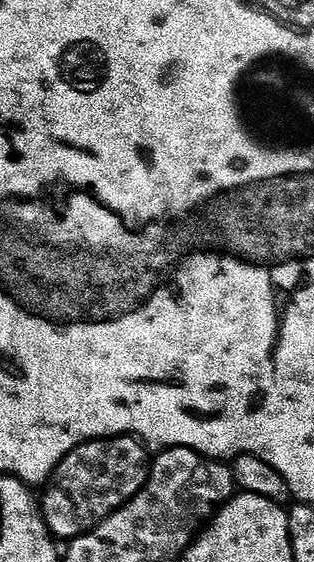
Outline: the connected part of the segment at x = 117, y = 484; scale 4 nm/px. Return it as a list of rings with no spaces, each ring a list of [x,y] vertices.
[[[132,435],[108,436],[106,440],[90,440],[81,446],[77,446],[73,451],[71,451],[71,453],[55,467],[55,473],[51,475],[51,479],[48,480],[45,485],[45,491],[47,491],[47,493],[44,494],[43,500],[41,496],[43,521],[46,522],[47,528],[50,530],[52,537],[59,542],[73,541],[78,538],[78,536],[83,536],[86,532],[91,532],[101,522],[108,520],[117,509],[123,508],[124,505],[128,504],[128,502],[133,499],[146,484],[146,480],[149,475],[149,455],[147,456],[146,451],[148,452],[148,449],[145,447],[143,441]]]

